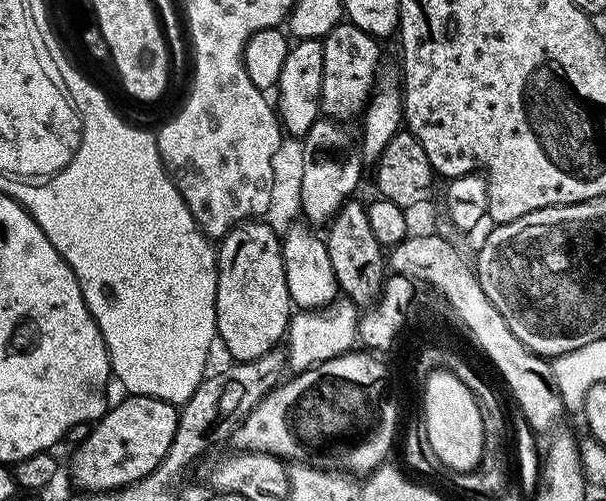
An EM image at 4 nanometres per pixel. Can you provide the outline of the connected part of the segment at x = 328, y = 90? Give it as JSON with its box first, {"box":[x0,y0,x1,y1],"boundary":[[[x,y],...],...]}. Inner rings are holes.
{"box":[320,20,381,120],"boundary":[[[342,20],[335,28],[331,28],[331,32],[327,32],[325,38],[320,39],[320,44],[323,48],[321,114],[334,120],[350,120],[356,114],[358,117],[369,105],[378,81],[377,69],[381,66],[378,39],[363,32],[363,28],[359,28],[354,22]]]}

